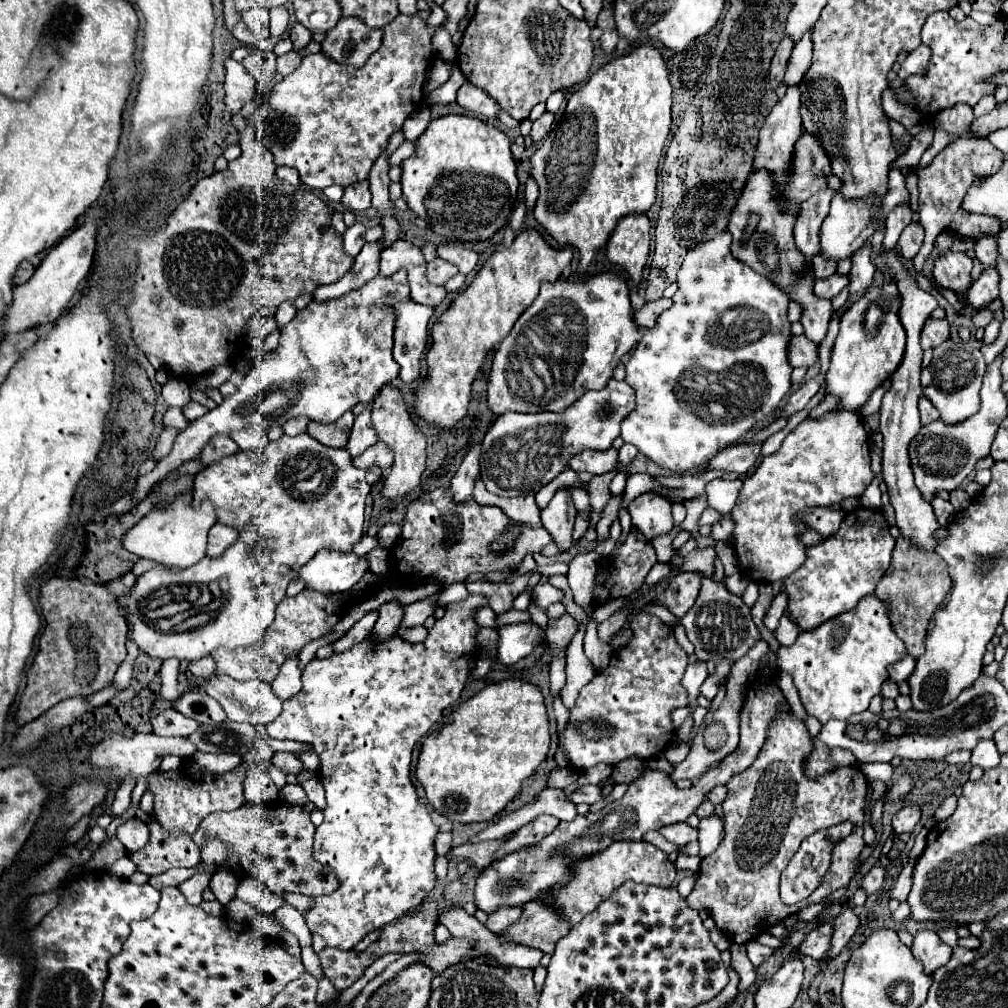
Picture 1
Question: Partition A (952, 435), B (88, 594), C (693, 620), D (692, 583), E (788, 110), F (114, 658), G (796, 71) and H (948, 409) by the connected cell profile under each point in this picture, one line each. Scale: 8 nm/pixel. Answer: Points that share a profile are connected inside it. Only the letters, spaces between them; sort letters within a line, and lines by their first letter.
A
B F
C
D
E
G
H

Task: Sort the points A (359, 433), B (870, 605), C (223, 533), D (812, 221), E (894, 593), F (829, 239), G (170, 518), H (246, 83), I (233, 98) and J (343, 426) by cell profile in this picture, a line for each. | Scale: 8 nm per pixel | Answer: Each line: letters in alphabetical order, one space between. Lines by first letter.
A
B
C
D
E
F
G
H I
J

